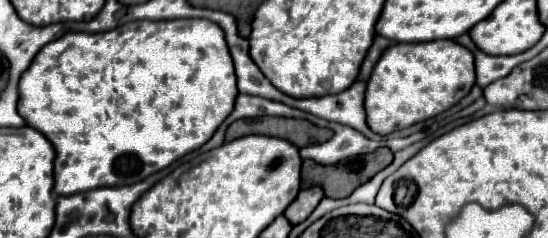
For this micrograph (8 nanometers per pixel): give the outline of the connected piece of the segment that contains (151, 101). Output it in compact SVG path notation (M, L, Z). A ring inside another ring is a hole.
M173 19L173 21L129 21L105 33L65 33L63 37L45 45L29 65L29 69L21 75L19 81L19 115L27 121L27 125L39 129L55 147L55 193L57 195L71 195L81 193L87 189L97 189L103 185L133 185L155 171L165 169L175 159L183 157L185 153L199 149L203 143L211 139L215 129L225 121L231 113L233 103L237 97L237 83L235 83L235 69L229 55L229 47L225 43L223 29L207 19Z

